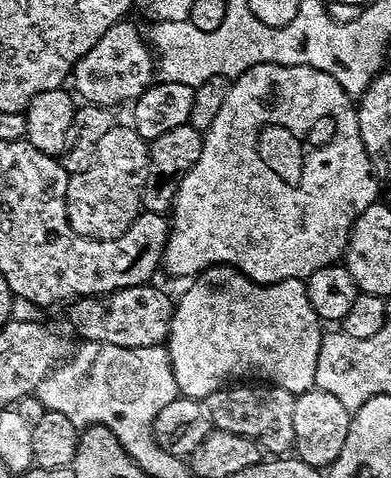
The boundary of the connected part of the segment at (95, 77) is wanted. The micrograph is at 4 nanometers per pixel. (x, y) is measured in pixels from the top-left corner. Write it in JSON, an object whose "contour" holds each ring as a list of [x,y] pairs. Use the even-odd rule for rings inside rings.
{"contour":[[[123,19],[119,20],[114,26],[110,26],[108,35],[98,38],[98,42],[94,42],[94,46],[90,51],[73,66],[70,88],[83,103],[96,104],[99,108],[115,109],[117,107],[116,104],[125,103],[124,105],[127,105],[129,102],[139,98],[148,88],[148,85],[153,83],[154,53],[151,47],[148,47],[145,43],[144,45],[128,44],[127,36],[132,36],[136,32],[135,26],[128,23],[127,19]]]}

